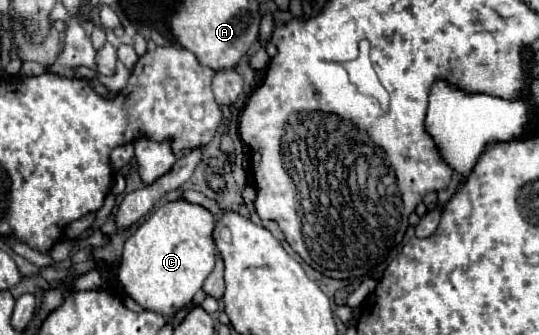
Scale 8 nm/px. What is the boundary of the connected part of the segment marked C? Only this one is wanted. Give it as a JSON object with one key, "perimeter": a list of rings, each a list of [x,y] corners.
{"perimeter":[[[179,198],[159,206],[125,242],[117,272],[125,292],[151,312],[165,318],[175,316],[187,302],[193,300],[215,266],[217,246],[213,230],[215,216],[199,204]]]}

